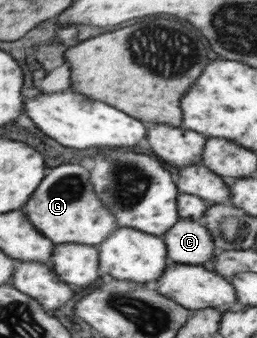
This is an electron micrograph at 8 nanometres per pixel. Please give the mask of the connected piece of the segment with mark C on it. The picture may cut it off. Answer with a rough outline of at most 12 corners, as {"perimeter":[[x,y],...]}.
{"perimeter":[[182,219],[164,235],[169,258],[210,266],[218,250],[203,223]]}

